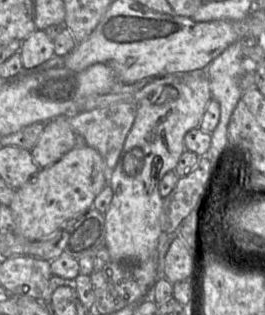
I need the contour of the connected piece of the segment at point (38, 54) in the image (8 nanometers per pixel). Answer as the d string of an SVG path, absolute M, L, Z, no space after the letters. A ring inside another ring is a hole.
M36 30L22 42L19 53L24 72L35 71L54 58L54 43L45 31Z

